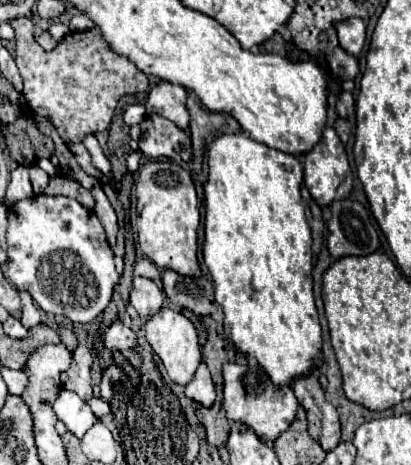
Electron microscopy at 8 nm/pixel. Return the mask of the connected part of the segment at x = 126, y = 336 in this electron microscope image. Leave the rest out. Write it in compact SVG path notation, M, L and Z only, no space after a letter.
M112 322L102 334L102 342L108 350L126 350L134 348L138 344L138 338L136 332L132 332L132 328L124 326L122 322Z

